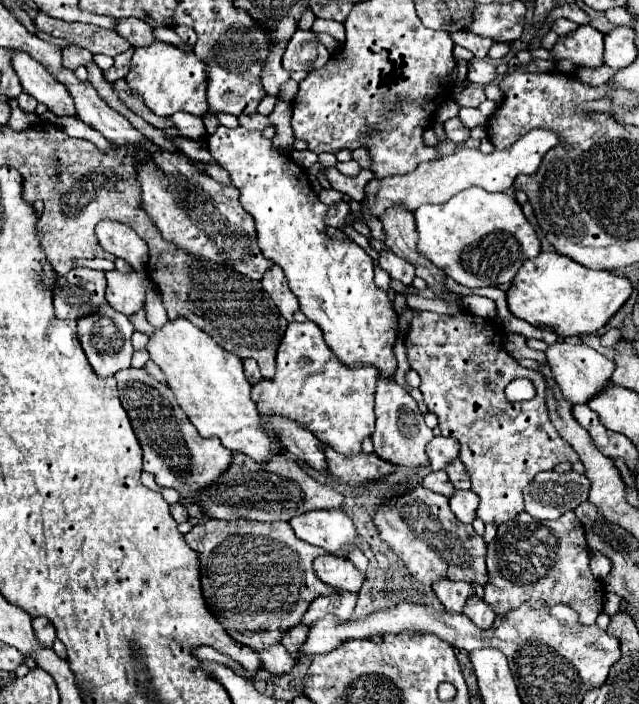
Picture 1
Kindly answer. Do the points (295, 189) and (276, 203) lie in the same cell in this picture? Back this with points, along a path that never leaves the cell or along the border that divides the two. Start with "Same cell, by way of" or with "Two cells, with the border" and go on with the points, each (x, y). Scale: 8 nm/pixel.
Same cell, by way of (286, 199)

